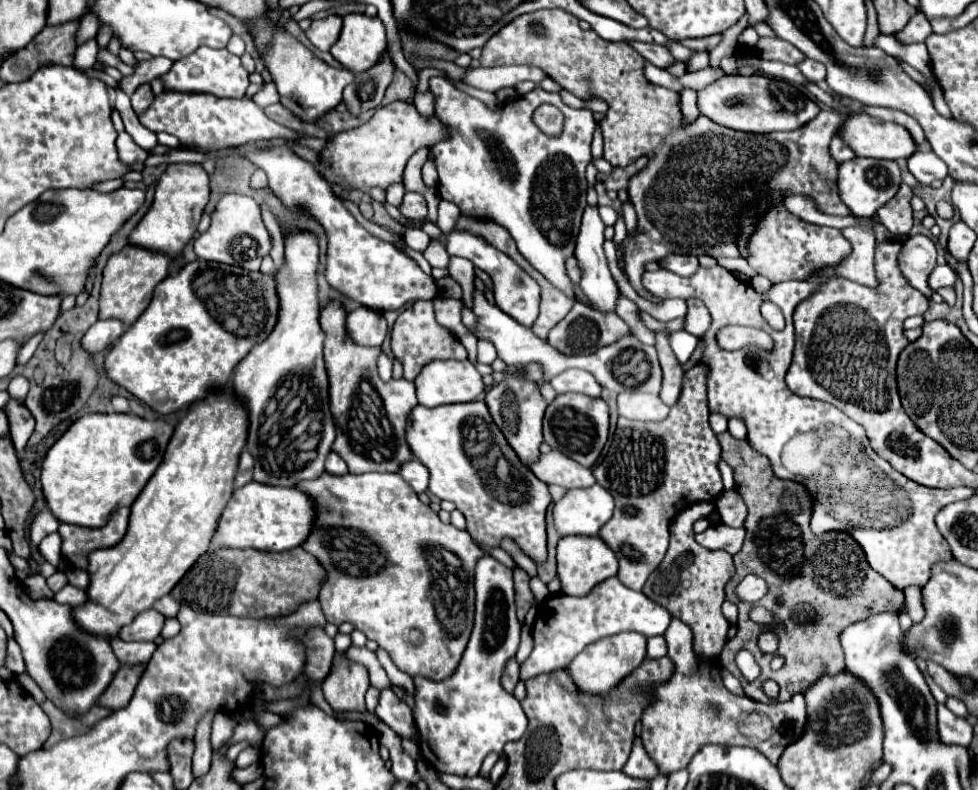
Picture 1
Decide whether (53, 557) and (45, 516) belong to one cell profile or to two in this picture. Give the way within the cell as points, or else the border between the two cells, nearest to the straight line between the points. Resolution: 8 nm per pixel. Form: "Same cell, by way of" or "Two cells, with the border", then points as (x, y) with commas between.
Two cells, with the border (38, 546), (42, 542), (42, 539), (44, 539), (44, 537), (47, 537), (50, 533), (58, 532)

